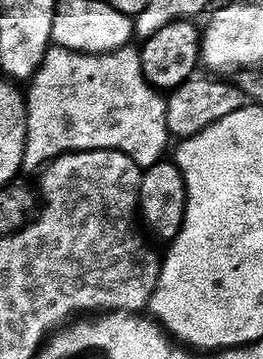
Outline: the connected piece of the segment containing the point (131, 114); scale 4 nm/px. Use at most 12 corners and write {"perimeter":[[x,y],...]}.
{"perimeter":[[53,46],[26,92],[29,161],[165,159],[168,101],[135,47]]}

